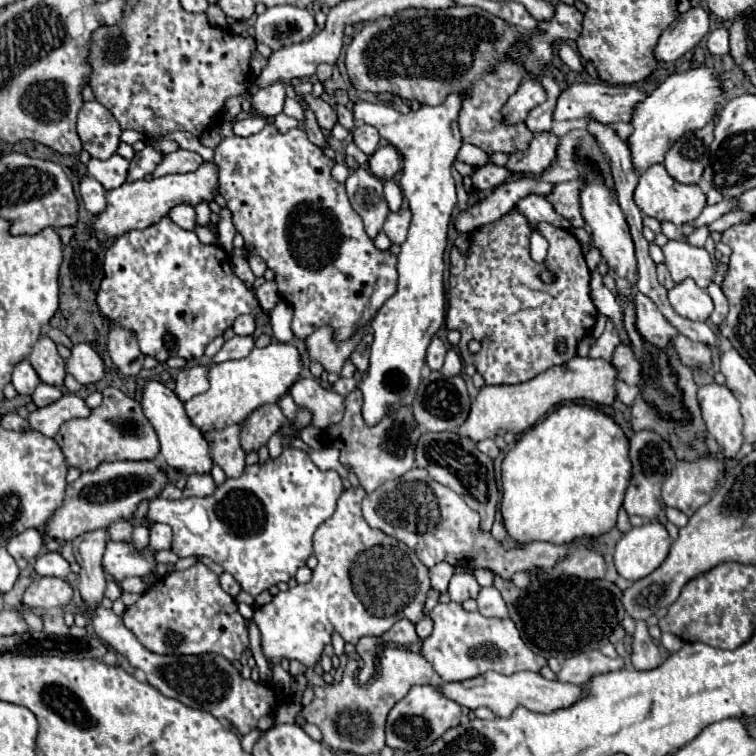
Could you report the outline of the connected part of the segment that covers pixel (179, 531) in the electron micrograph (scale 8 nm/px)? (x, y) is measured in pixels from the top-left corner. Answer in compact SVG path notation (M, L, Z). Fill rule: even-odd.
M286 446L280 458L268 460L266 464L248 466L240 478L228 478L208 498L152 500L148 506L146 520L150 524L162 522L172 528L174 554L178 554L180 558L208 556L226 572L230 572L242 584L244 592L258 596L262 590L268 590L278 582L288 582L290 578L294 578L300 566L306 566L306 560L314 554L312 534L326 518L332 516L332 512L336 510L336 500L342 494L342 490L344 486L338 472L334 470L322 472L304 450Z

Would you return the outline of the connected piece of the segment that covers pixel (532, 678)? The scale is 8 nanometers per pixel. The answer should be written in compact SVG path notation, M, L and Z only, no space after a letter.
M486 672L482 676L476 676L472 680L464 682L448 682L438 686L448 698L456 700L460 706L466 706L470 710L476 710L480 706L490 708L496 716L510 716L518 706L526 706L532 712L554 712L560 708L570 708L576 700L584 696L584 686L580 684L560 684L558 680L546 680L544 676L536 672L518 672L518 674L498 674L498 672Z

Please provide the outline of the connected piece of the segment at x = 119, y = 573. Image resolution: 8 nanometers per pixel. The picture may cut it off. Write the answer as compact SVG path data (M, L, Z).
M108 542L102 558L102 568L118 584L128 576L144 576L156 568L154 554L146 548L142 554L132 548L132 542Z

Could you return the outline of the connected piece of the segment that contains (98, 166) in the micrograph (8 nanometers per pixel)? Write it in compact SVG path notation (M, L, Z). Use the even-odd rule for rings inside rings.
M114 154L108 160L90 158L86 168L88 168L88 176L98 180L106 190L112 190L112 188L118 188L118 186L122 186L126 182L128 164L130 164L128 160Z

